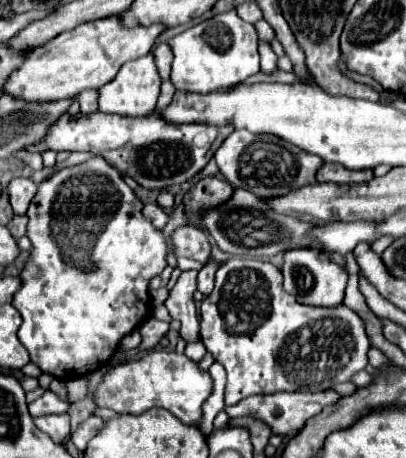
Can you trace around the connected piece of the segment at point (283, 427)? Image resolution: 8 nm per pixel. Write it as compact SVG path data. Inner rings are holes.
M334 389L328 391L320 391L320 393L264 393L264 395L250 395L246 399L242 399L240 403L236 403L234 407L226 407L224 411L230 417L242 417L242 415L252 415L258 417L262 421L266 421L266 425L270 425L272 433L276 435L296 435L310 417L318 415L326 405L334 405L342 395L336 393Z

